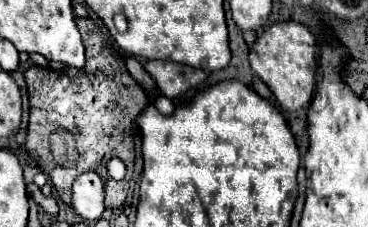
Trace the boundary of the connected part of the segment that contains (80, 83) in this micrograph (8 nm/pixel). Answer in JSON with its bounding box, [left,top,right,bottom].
[26,19,150,209]

